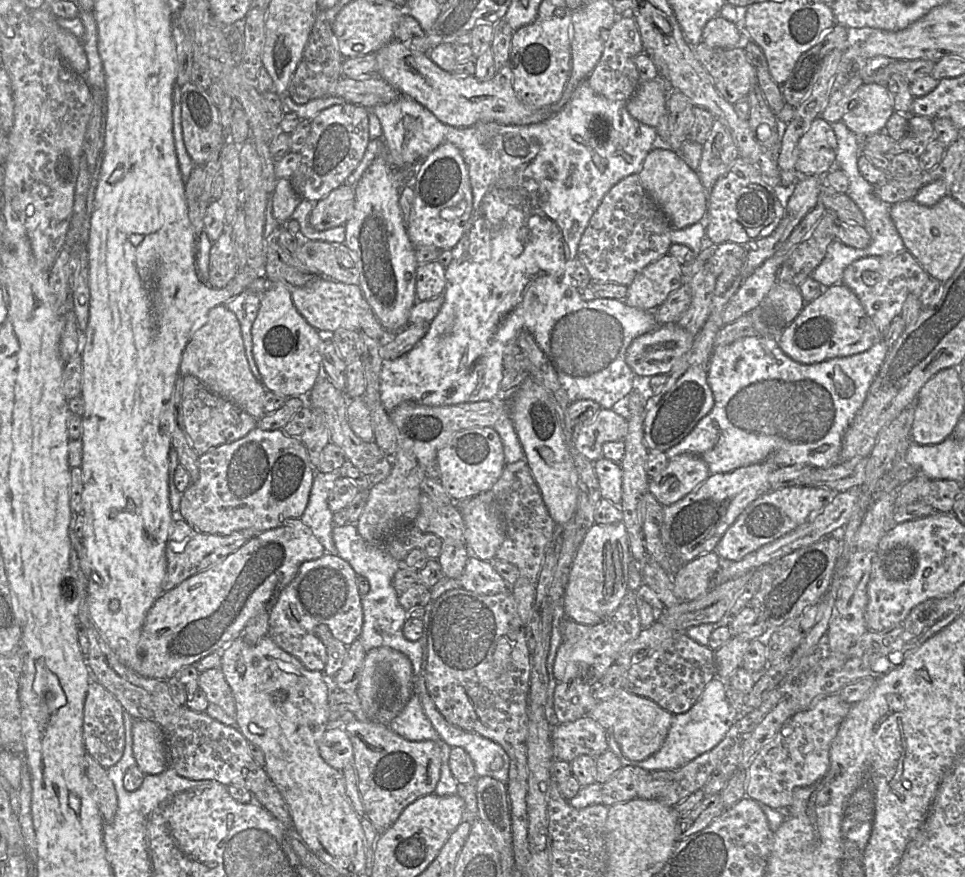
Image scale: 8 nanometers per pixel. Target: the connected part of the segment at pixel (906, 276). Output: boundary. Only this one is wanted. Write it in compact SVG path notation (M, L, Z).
M905 250L889 256L858 259L845 269L841 282L858 297L882 338L892 321L900 315L908 295L919 296L930 278L911 253Z

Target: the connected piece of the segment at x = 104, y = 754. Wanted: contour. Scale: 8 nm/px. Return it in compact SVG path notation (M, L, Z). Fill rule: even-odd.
M96 681L90 682L85 697L83 740L87 754L106 770L114 766L124 753L124 709L117 699Z

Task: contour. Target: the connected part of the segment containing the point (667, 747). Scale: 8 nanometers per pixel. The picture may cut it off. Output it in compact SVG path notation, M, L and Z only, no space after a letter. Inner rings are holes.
M715 676L707 684L697 702L687 712L673 715L671 726L662 747L655 754L641 762L631 761L625 757L614 735L607 732L609 748L616 753L624 766L638 765L650 772L678 770L718 745L734 723L736 714L734 714L727 701L725 691L726 683Z

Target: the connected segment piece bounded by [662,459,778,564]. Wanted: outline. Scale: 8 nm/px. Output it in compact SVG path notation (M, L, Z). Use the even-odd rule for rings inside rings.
M766 459L728 473L710 474L684 498L664 507L662 540L670 554L686 564L702 554L714 552L727 529L744 509L770 491L769 475L777 468L771 459Z

